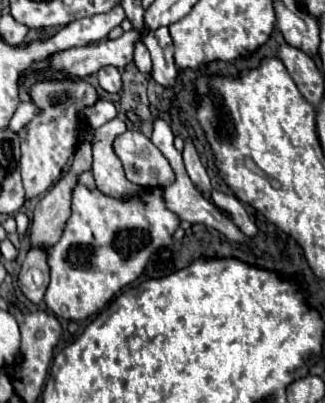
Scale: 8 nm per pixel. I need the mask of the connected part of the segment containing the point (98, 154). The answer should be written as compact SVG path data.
M115 117L95 129L93 139L93 177L97 189L113 199L133 199L141 191L135 183L127 181L123 173L123 165L113 151L113 139L125 131L125 123Z

